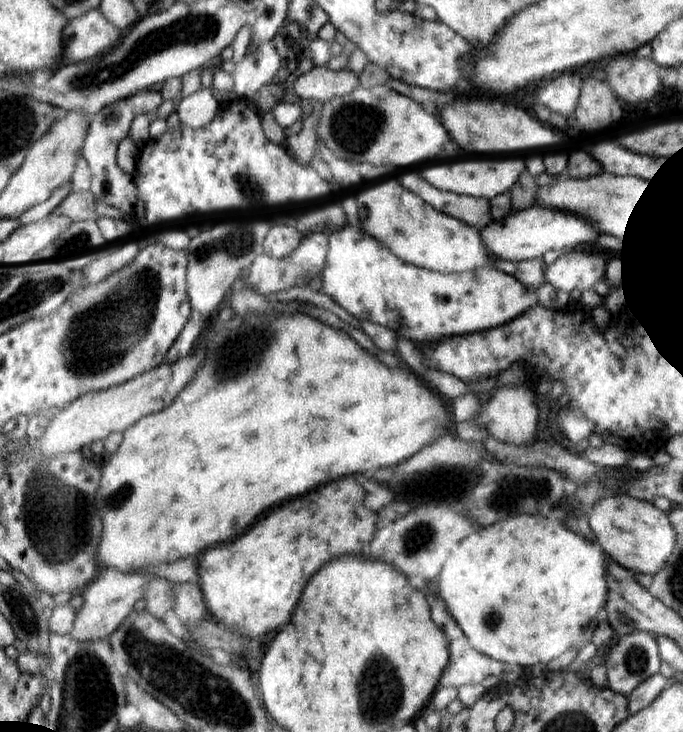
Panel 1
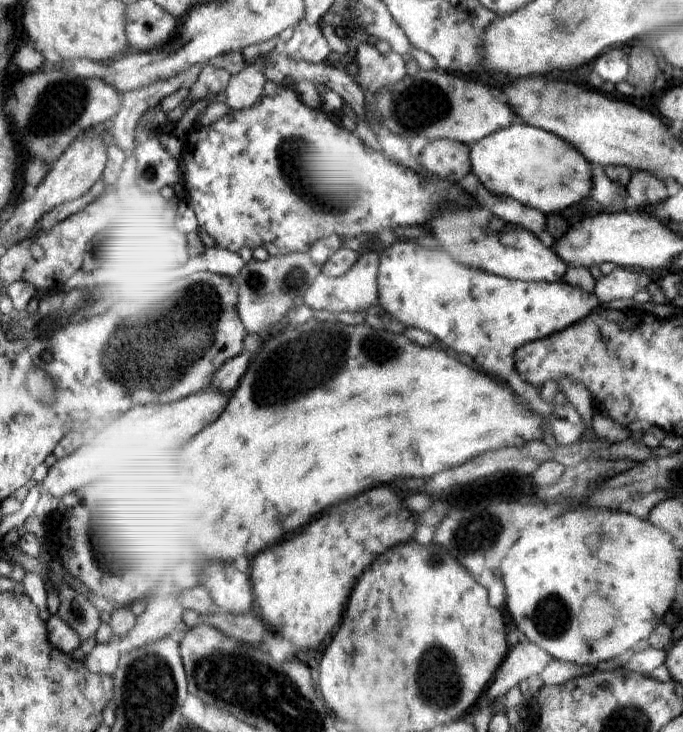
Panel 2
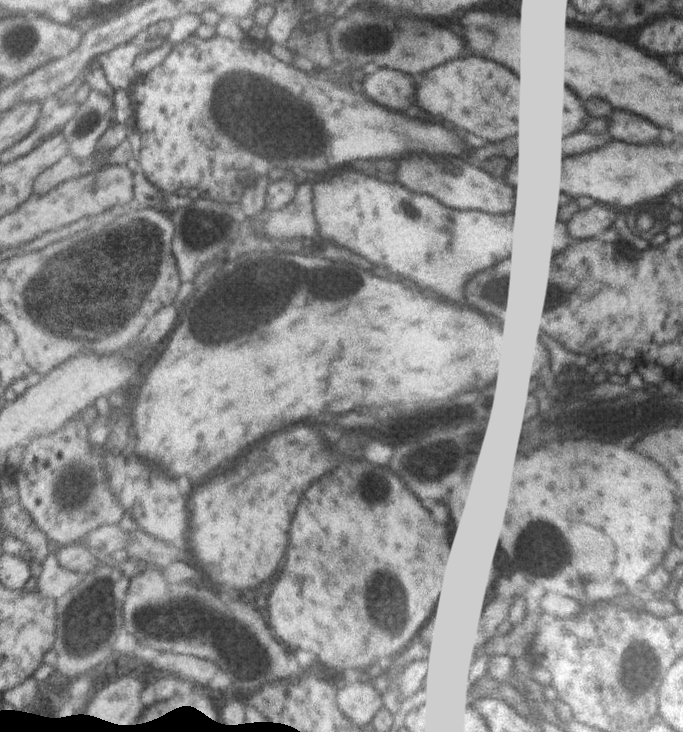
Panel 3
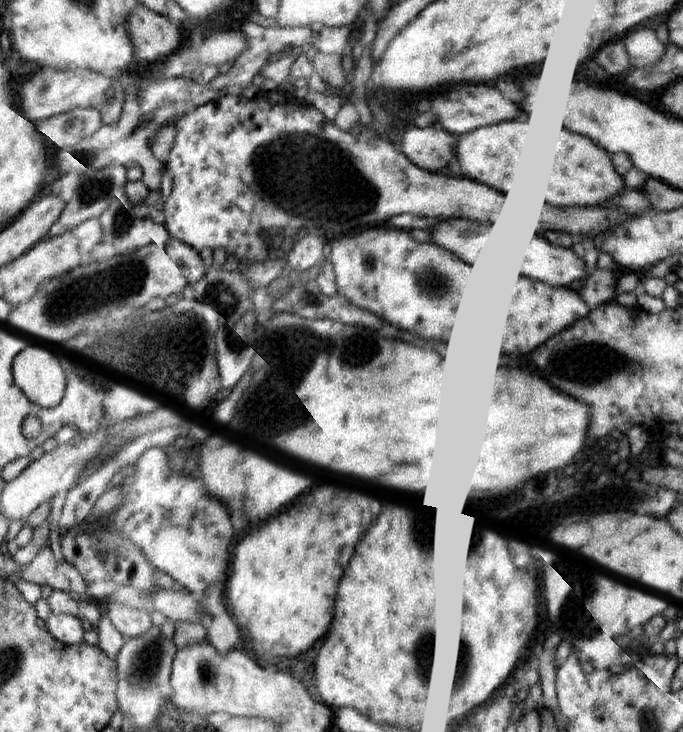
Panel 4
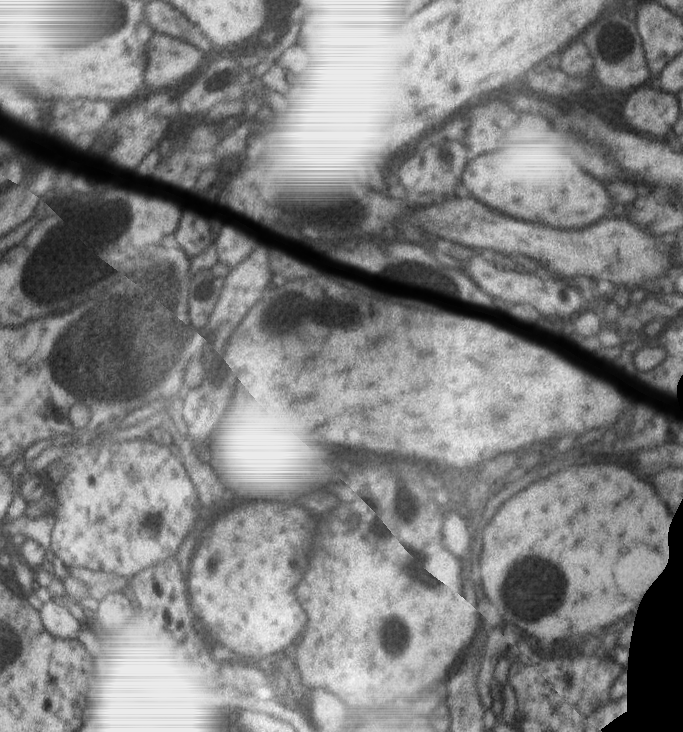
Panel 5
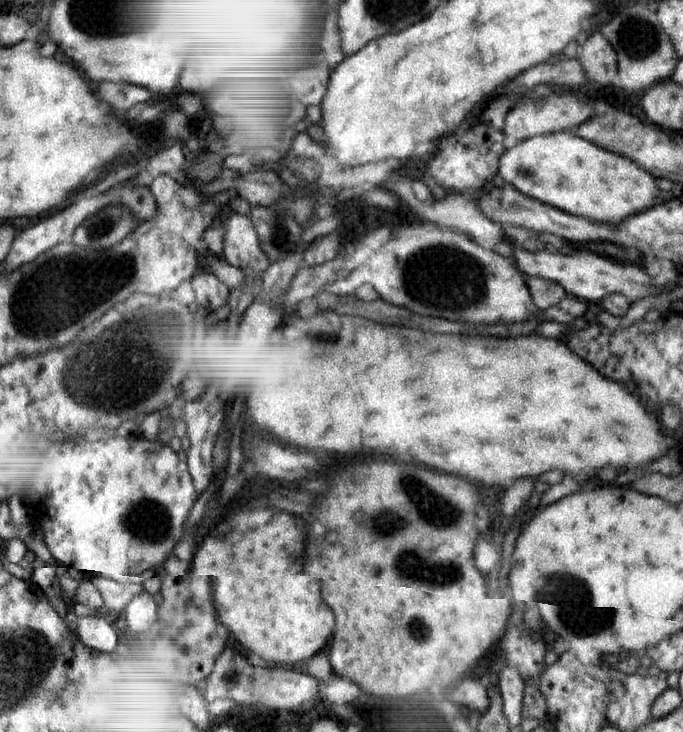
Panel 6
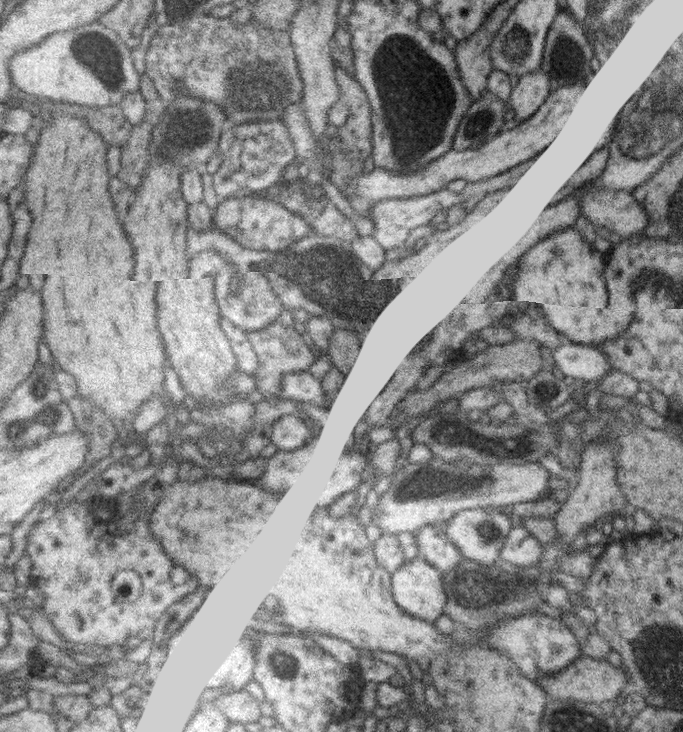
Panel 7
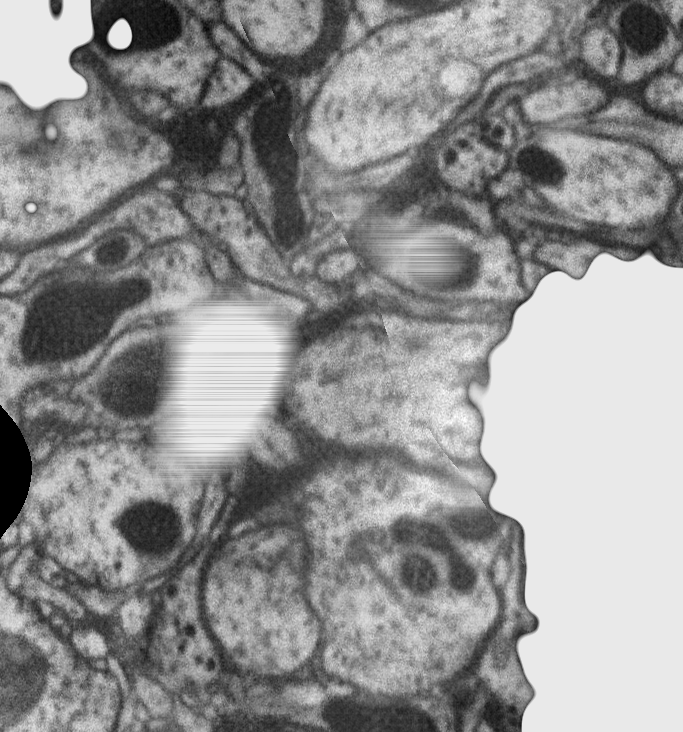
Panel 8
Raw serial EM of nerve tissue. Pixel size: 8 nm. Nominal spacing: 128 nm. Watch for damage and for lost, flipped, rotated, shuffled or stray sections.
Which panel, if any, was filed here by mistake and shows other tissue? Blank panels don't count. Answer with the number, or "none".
7

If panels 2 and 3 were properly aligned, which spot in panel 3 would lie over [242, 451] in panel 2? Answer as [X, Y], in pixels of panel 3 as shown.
[187, 388]

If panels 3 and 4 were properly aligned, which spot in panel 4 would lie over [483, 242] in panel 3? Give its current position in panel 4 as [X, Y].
[544, 313]

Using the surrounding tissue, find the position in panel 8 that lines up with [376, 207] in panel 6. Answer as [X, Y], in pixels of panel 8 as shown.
[381, 197]

